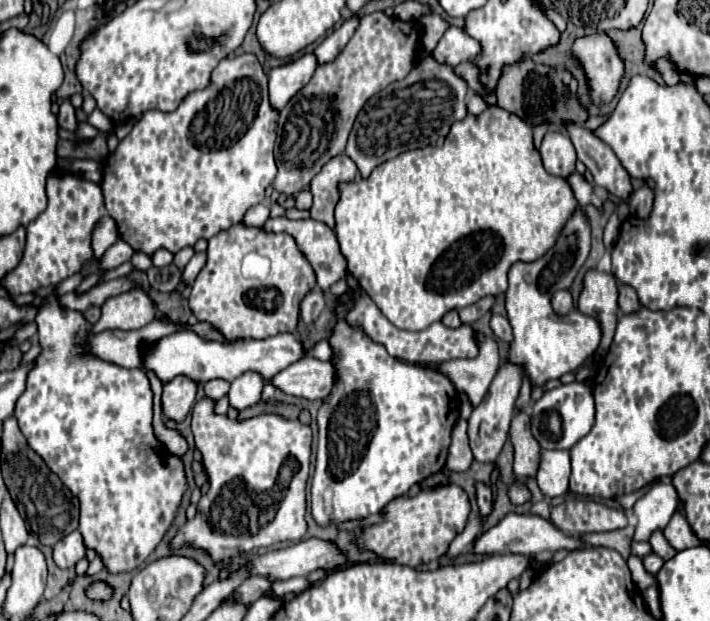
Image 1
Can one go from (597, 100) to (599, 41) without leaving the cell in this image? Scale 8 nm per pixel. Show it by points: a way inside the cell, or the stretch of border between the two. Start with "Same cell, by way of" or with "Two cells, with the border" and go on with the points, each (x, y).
Same cell, by way of (603, 74)

